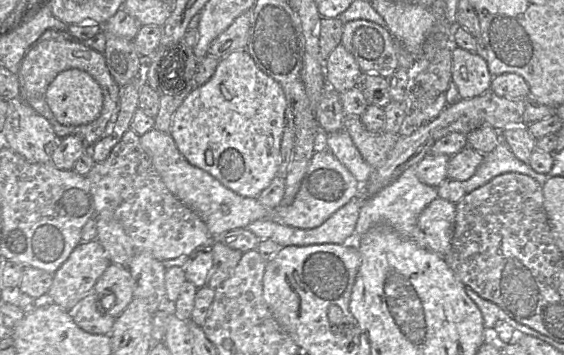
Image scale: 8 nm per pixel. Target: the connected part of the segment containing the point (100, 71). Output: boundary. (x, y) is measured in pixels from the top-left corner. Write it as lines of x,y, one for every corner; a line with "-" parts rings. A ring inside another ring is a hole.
58,31
55,37
38,40
25,54
17,73
20,83
20,98
28,103
37,113
45,117
60,138
76,135
83,139
87,146
92,147
106,132
108,134
115,124
120,99
120,86
110,74
104,53
100,53
80,41
75,40
67,31
-
76,68
87,72
99,84
103,93
103,106
98,117
87,124
62,125
50,110
45,94
49,84
60,72

